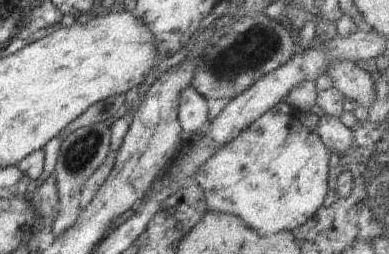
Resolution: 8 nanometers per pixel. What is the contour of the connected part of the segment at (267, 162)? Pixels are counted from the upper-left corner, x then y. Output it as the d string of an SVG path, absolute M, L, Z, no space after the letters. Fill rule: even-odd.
M282 100L264 115L260 115L252 125L248 125L236 139L218 149L198 169L198 173L194 175L194 183L204 189L208 210L236 215L260 235L270 235L302 225L306 217L312 217L322 207L328 195L328 163L330 153L318 134L302 125L297 113L290 117L288 103Z

